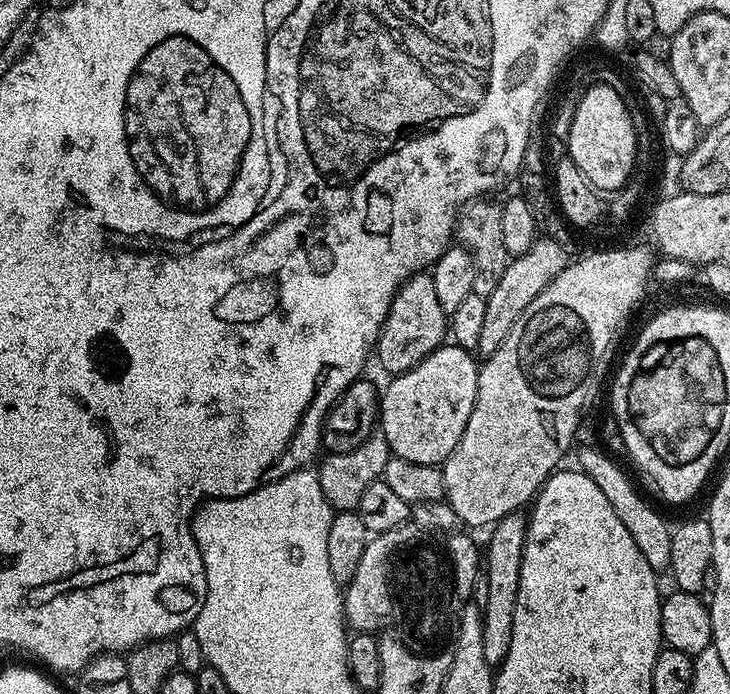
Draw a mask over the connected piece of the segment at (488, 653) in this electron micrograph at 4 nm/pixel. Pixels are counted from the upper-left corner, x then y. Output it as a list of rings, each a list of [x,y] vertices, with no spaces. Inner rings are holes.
[[[503,523],[491,525],[492,537],[486,544],[486,606],[482,610],[482,627],[478,641],[479,651],[484,661],[493,666],[503,664],[506,654],[510,650],[510,634],[514,630],[514,606],[520,585],[520,571],[522,570],[522,554],[524,553],[524,539],[527,538],[527,529],[504,532]]]

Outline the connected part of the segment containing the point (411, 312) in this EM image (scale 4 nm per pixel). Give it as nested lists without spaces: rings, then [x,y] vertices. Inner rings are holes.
[[[428,274],[412,276],[396,291],[388,316],[380,331],[374,349],[375,359],[380,359],[382,367],[388,374],[409,372],[418,362],[422,362],[433,352],[441,347],[449,335],[449,317],[438,300],[435,293],[435,282]]]

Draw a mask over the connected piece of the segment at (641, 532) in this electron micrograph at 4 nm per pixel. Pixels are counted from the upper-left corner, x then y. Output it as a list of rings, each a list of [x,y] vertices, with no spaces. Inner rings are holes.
[[[584,448],[578,460],[579,469],[586,473],[602,490],[602,494],[614,506],[614,514],[619,520],[621,528],[630,530],[630,538],[634,538],[636,549],[642,550],[644,560],[650,562],[653,573],[667,573],[672,566],[672,534],[673,529],[667,522],[644,501],[644,496],[632,485],[632,480],[619,468],[619,464],[601,449]]]

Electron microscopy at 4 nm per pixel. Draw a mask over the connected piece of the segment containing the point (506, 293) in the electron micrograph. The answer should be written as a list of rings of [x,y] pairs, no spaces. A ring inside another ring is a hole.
[[[541,237],[532,244],[530,250],[522,255],[513,257],[506,268],[502,279],[495,286],[492,295],[488,296],[485,306],[485,316],[480,331],[477,353],[484,358],[492,356],[500,349],[500,344],[505,340],[514,322],[526,308],[538,296],[538,294],[551,282],[562,269],[568,265],[568,257],[561,244]]]

